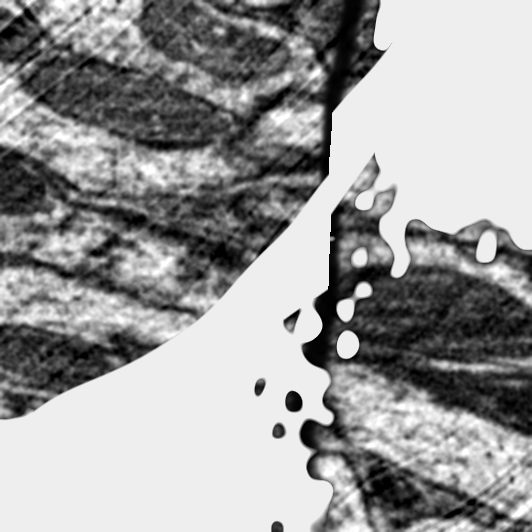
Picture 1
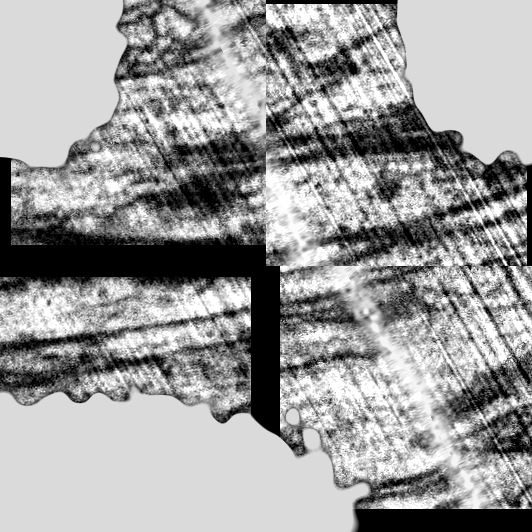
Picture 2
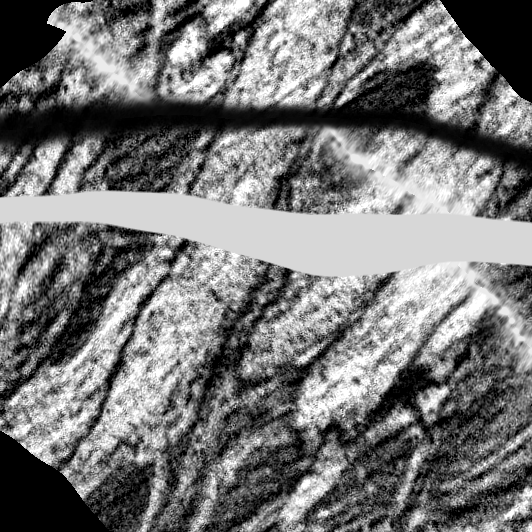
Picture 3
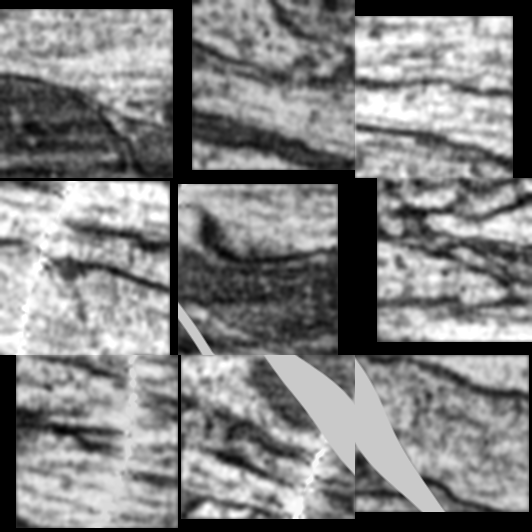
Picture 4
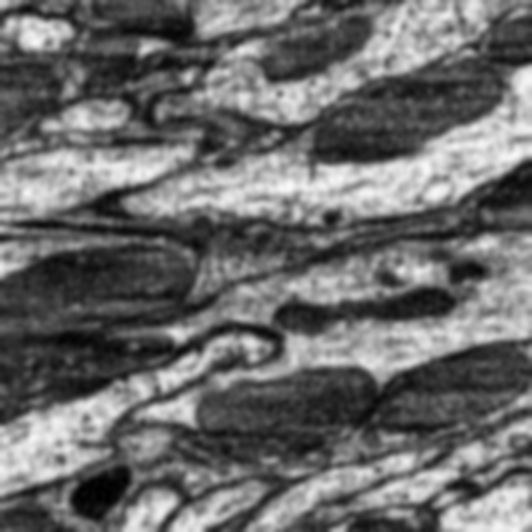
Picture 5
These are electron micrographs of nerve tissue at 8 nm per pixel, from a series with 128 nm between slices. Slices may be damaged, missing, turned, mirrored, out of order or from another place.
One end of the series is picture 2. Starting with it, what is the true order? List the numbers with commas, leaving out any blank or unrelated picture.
2, 4, 5, 1, 3

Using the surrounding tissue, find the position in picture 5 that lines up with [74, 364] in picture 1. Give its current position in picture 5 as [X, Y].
[448, 390]

